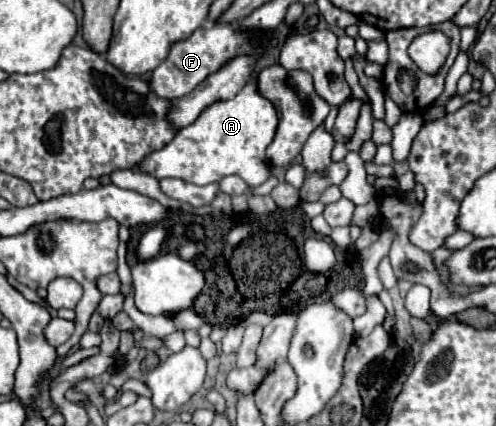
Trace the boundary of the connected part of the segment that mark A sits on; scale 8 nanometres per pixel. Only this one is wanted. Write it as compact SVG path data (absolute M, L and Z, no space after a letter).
M251 77L233 99L211 103L191 125L183 127L171 143L147 155L147 159L143 159L139 165L143 173L157 179L179 177L195 185L207 185L221 181L227 175L237 175L247 185L257 187L271 175L265 149L271 143L275 129L277 111L273 103L261 95L257 77Z

